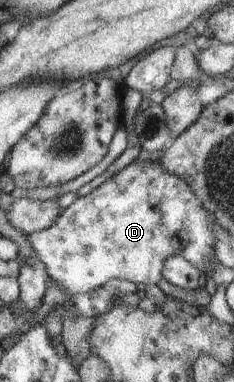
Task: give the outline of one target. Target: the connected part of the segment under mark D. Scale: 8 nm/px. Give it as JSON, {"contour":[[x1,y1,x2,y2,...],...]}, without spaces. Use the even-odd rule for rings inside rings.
{"contour":[[134,159,125,168,121,169,116,174,112,175,104,183,101,183,96,189,92,190,90,194,78,197,70,206,65,208,58,217,55,223,43,231,33,232,31,235,27,235,30,246,34,249,37,257,46,265,47,273,50,280,54,280,60,288,68,291,72,294,89,293,91,290,101,287,112,279,126,279,132,281,138,288,144,288,145,286,154,286,154,284,160,284,160,274,163,269,164,261,171,256,180,255,185,259,188,259,194,266,197,266,202,272,204,272,204,280,211,282,207,274,207,267,215,258,215,236,213,228,218,225,218,222,213,218,212,213,209,213,198,200,198,197,194,194,193,190,190,190,190,186,182,178,173,174,168,174,166,170,161,167,161,164,157,161,143,161]]}

